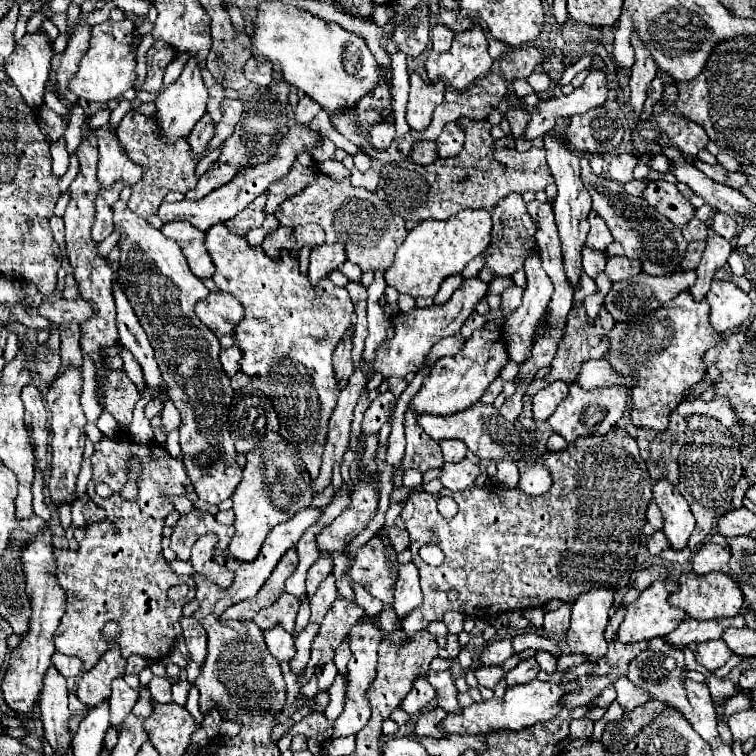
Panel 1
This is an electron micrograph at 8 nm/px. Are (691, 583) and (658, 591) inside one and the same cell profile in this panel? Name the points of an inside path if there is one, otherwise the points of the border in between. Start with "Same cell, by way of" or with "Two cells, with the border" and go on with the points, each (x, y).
Two cells, with the border (677, 582), (677, 591), (673, 592), (670, 595), (668, 601), (672, 605), (678, 606), (680, 609), (685, 610), (686, 617)

